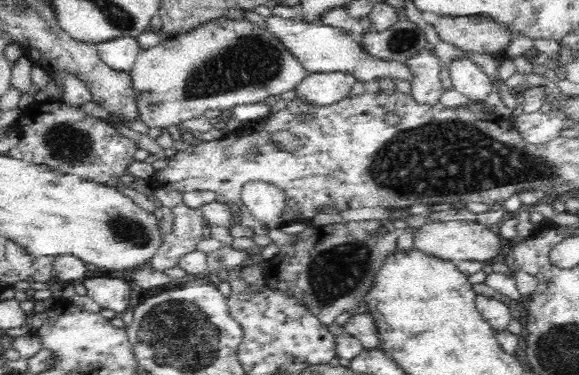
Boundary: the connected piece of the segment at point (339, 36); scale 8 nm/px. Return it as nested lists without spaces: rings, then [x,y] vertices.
[[[268,16],[264,20],[264,30],[268,31],[276,40],[298,61],[308,74],[333,73],[336,71],[348,71],[356,77],[356,80],[369,82],[382,78],[397,80],[411,79],[411,72],[403,62],[381,62],[374,60],[367,55],[363,46],[353,41],[350,34],[344,33],[332,26],[325,26],[321,23],[304,22],[301,18],[278,18]]]

